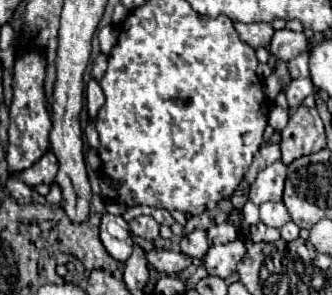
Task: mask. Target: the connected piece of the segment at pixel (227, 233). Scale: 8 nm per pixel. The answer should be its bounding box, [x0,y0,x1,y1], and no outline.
[207,221,237,243]

